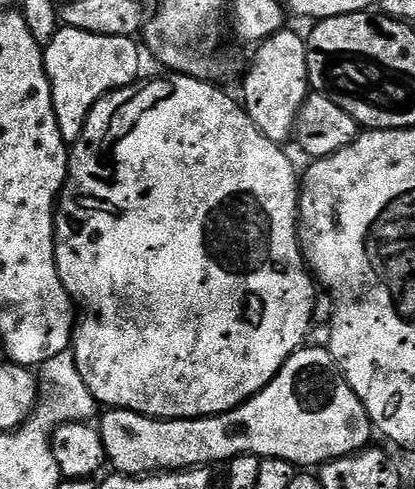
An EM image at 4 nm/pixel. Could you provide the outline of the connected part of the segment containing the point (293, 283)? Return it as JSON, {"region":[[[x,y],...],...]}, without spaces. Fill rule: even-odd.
{"region":[[[173,72],[164,76],[168,77],[156,77],[153,81],[146,82],[145,85],[133,83],[127,89],[118,89],[101,99],[90,111],[82,135],[71,146],[68,154],[68,179],[64,183],[54,214],[56,266],[58,267],[58,275],[62,279],[62,287],[66,287],[75,308],[80,312],[78,324],[74,329],[76,366],[78,367],[78,375],[82,375],[82,383],[86,383],[86,387],[90,387],[96,402],[108,409],[129,409],[135,413],[140,413],[143,417],[157,417],[160,421],[193,421],[199,417],[217,417],[220,413],[229,413],[231,409],[236,409],[245,401],[249,401],[255,393],[261,393],[276,378],[278,371],[290,360],[293,353],[309,340],[310,326],[313,324],[312,312],[316,306],[318,289],[314,284],[313,274],[304,260],[304,254],[300,247],[298,236],[298,210],[300,208],[298,169],[296,173],[291,159],[280,150],[283,148],[277,142],[266,139],[266,135],[262,135],[262,131],[258,131],[254,119],[250,119],[247,109],[237,98],[235,101],[230,94],[215,89],[212,86],[215,84],[211,80],[200,81],[196,77],[187,77],[184,73]]]}

